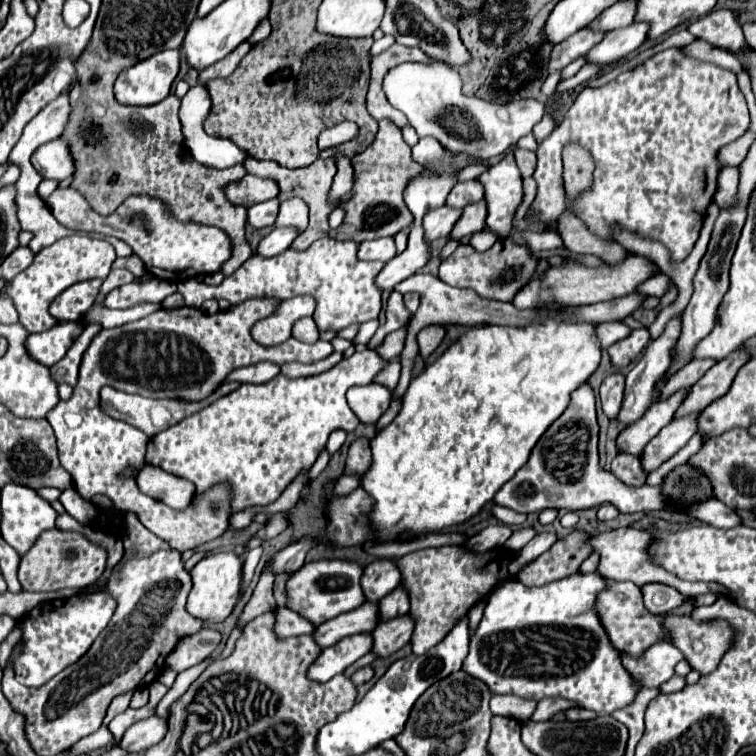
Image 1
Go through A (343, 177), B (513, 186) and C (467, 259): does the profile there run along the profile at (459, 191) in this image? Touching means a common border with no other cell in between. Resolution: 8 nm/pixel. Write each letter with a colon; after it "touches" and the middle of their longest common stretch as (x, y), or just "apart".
A: apart
B: touches (483, 186)
C: apart

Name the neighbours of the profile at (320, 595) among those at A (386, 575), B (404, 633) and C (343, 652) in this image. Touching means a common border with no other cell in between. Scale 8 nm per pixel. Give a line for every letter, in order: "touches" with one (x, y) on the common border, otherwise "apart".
A: touches (361, 585)
B: apart
C: apart

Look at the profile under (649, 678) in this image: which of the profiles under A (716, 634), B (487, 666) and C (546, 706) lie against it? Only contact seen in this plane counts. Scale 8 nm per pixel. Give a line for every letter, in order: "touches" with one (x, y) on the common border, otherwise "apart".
A: touches (676, 647)
B: touches (627, 671)
C: apart

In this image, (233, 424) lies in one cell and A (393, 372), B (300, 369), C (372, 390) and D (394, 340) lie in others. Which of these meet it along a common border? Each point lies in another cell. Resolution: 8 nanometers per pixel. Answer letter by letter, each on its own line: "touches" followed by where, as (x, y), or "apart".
A: touches (378, 372)
B: touches (312, 374)
C: touches (348, 404)
D: touches (380, 356)

